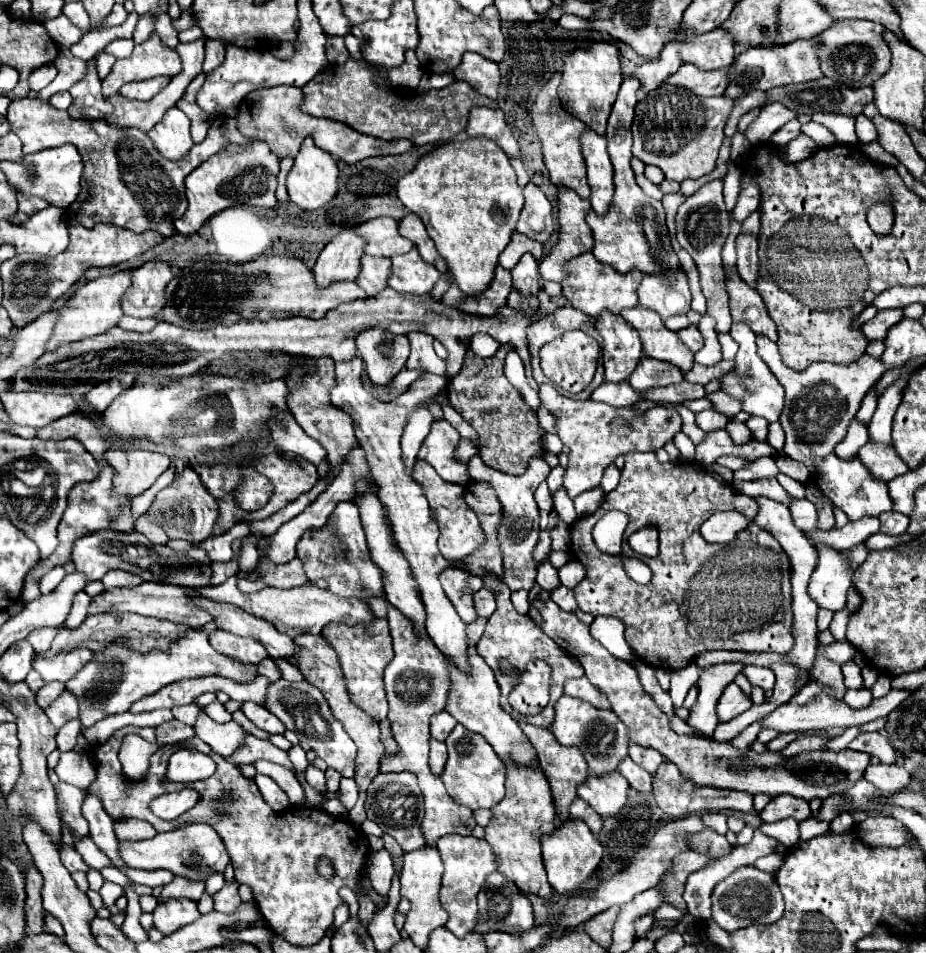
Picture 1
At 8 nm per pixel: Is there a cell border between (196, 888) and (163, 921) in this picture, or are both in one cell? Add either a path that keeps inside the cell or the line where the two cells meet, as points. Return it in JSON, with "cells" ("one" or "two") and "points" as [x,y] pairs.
{"cells":"two","points":[[159,902],[183,898],[191,899],[197,902]]}

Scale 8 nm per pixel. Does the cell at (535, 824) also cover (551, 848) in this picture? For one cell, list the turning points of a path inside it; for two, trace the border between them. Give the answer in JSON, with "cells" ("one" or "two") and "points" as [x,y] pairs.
{"cells":"two","points":[[553,892],[553,887],[549,886],[547,880],[547,873],[541,854],[541,844],[544,837],[552,835],[558,823]]}

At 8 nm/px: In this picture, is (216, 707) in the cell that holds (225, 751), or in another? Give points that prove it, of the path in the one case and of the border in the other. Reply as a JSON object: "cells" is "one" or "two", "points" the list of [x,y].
{"cells":"two","points":[[203,714],[206,714],[208,715],[208,717],[211,717],[214,721],[216,721],[216,723],[224,724],[233,721]]}

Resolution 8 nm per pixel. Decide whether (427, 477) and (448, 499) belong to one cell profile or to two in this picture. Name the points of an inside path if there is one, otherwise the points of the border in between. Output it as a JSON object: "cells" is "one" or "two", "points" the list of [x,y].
{"cells":"one","points":[[438,492]]}

